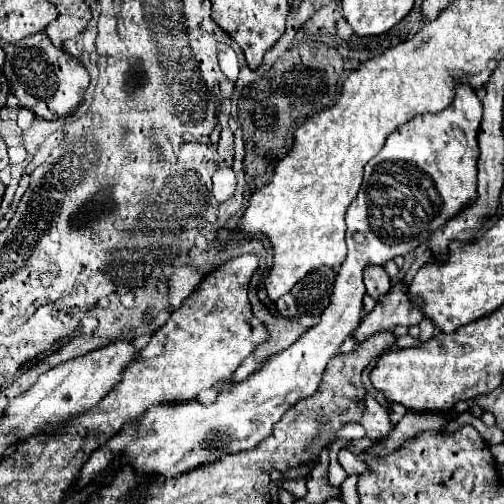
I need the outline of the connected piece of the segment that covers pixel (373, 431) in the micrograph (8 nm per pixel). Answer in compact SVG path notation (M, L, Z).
M366 396L366 410L360 424L364 426L366 436L374 442L384 440L392 428L388 410L382 404L378 404L378 400L374 400L372 396Z

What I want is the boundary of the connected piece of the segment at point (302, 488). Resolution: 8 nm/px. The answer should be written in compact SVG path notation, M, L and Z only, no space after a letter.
M306 478L289 480L283 483L282 487L294 495L296 498L302 498L307 494Z

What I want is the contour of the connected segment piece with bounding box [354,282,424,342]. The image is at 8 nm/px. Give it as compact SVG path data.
M396 282L390 292L380 298L376 308L366 314L354 332L354 338L358 342L364 342L368 336L382 332L382 330L394 330L394 326L414 326L420 324L424 318L420 306L410 298L408 288L404 282Z

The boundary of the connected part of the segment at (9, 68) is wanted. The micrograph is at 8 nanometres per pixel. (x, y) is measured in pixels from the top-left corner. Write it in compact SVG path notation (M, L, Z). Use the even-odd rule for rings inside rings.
M38 32L16 44L2 44L2 48L6 52L6 68L2 66L2 72L22 108L32 110L44 120L64 118L78 108L90 76L78 60L68 56L60 46L54 46L50 38L46 38L46 32Z

